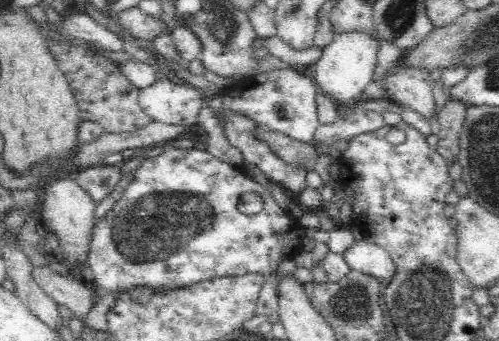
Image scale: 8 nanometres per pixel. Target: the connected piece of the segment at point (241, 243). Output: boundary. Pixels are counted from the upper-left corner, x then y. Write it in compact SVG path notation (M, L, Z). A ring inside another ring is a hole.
M168 147L167 150L158 154L158 156L148 157L142 162L142 166L133 171L134 180L129 184L127 190L122 194L113 209L102 216L96 224L94 230L94 240L92 240L92 248L89 253L89 274L88 280L96 282L102 290L108 290L110 295L115 296L128 296L132 291L150 291L151 295L166 296L170 291L176 291L181 288L188 288L192 284L202 282L205 280L219 279L222 277L236 278L246 275L258 275L262 280L266 280L272 273L276 273L278 266L284 260L294 259L295 256L304 251L303 239L305 237L304 227L300 224L298 218L286 214L286 210L282 210L272 197L270 188L264 188L262 184L254 181L247 170L240 166L232 166L228 162L220 162L214 158L206 149L198 150L192 149L179 149ZM254 192L260 196L262 200L262 210L256 215L246 216L238 210L238 203L243 194Z

